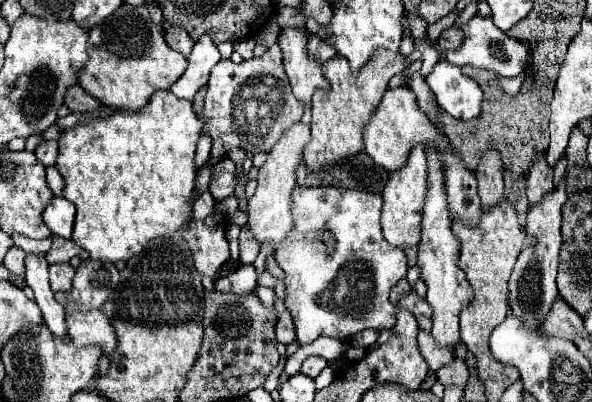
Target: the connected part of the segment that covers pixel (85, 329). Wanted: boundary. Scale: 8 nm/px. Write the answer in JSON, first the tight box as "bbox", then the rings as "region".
{"bbox":[66,309,116,355],"region":[[[66,309],[66,327],[68,327],[68,335],[70,339],[84,347],[84,345],[100,345],[106,355],[112,353],[114,349],[114,339],[116,339],[116,333],[108,321],[108,317],[98,311],[98,309],[92,309],[92,311],[68,311]]]}

